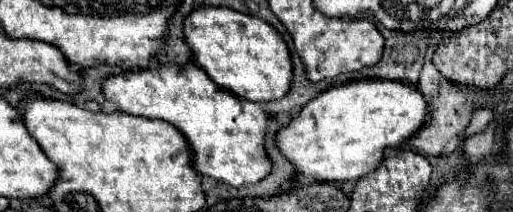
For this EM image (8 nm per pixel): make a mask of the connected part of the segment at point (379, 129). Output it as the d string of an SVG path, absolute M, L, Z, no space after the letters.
M372 78L354 80L334 86L308 102L302 112L276 134L276 146L296 166L298 178L314 178L316 182L354 182L382 164L386 148L398 148L404 140L416 134L424 126L428 112L430 104L426 102L424 94L412 84Z

